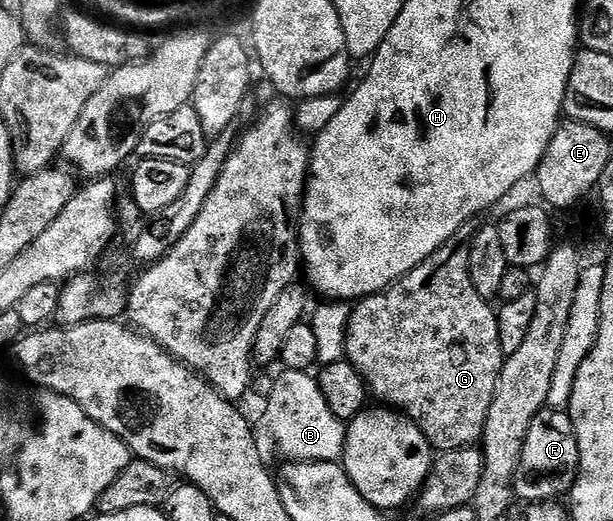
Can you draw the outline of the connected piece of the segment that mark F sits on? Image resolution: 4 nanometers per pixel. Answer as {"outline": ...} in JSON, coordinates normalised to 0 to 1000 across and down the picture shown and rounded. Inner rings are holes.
{"outline":[[[897,779],[884,783],[876,802],[869,802],[869,818],[863,818],[863,833],[850,864],[837,931],[842,954],[868,967],[910,962],[930,946],[943,908],[945,858],[930,789]]]}

